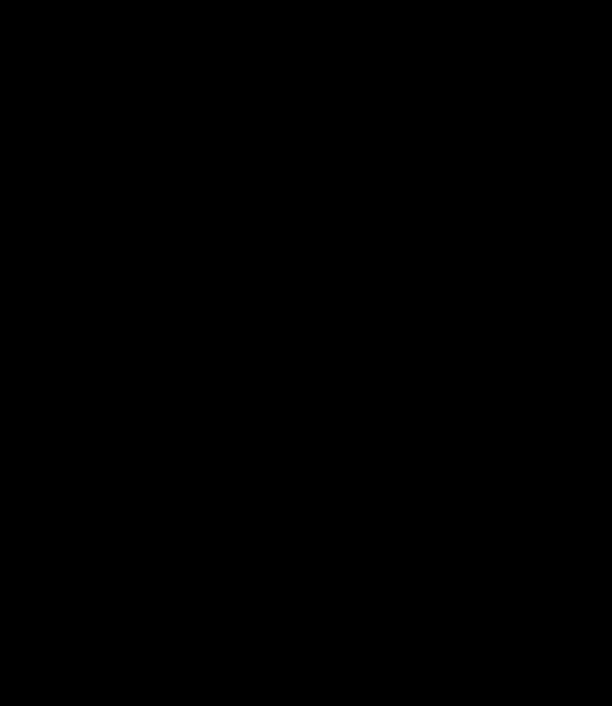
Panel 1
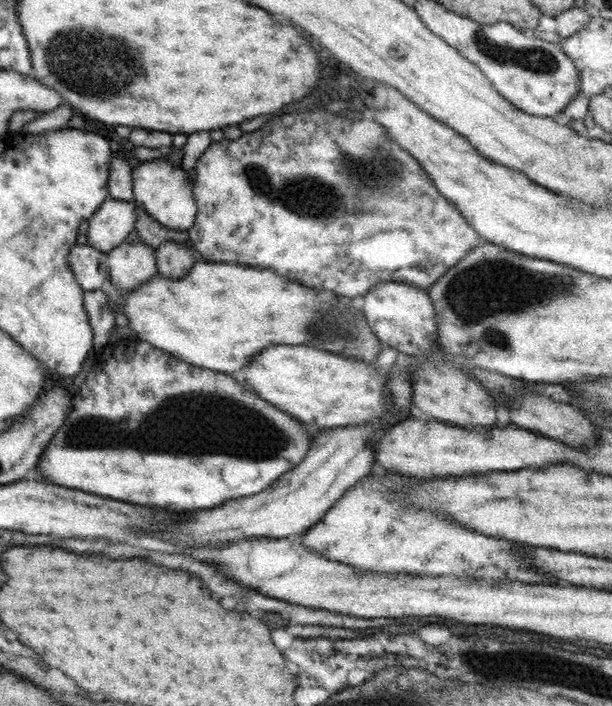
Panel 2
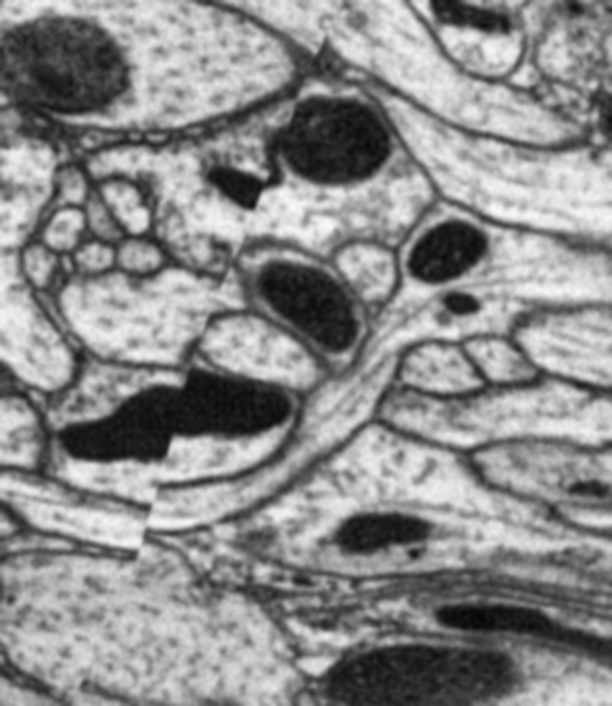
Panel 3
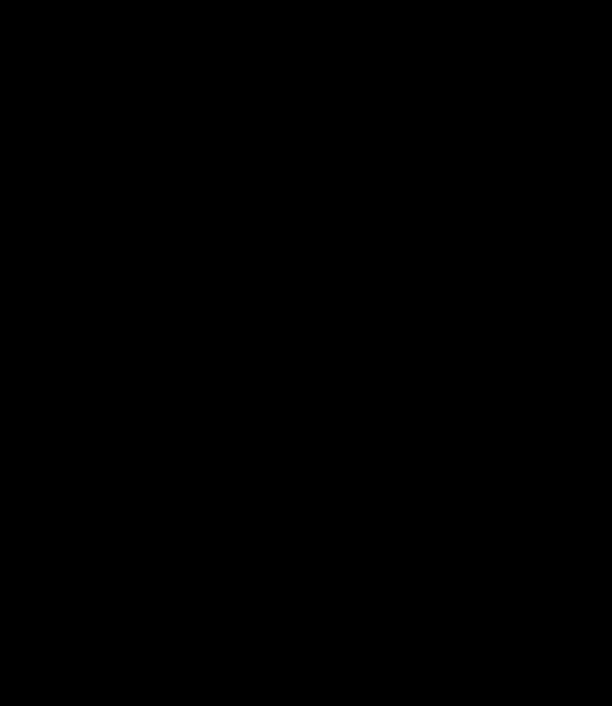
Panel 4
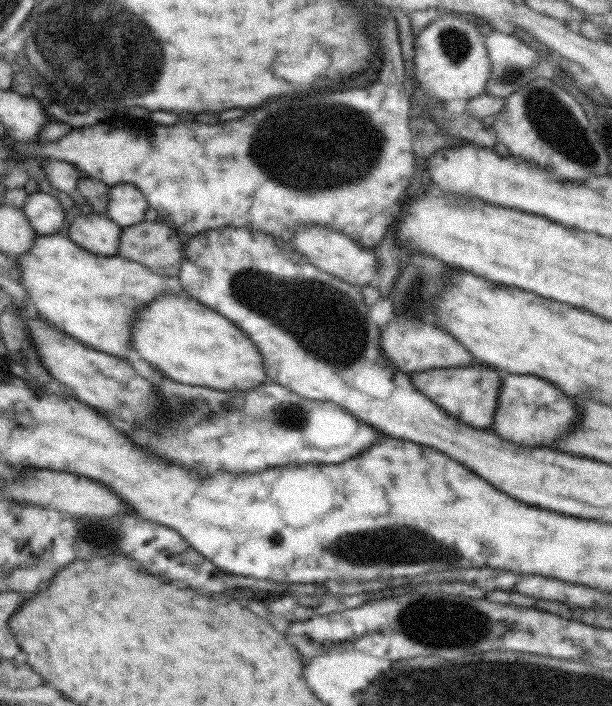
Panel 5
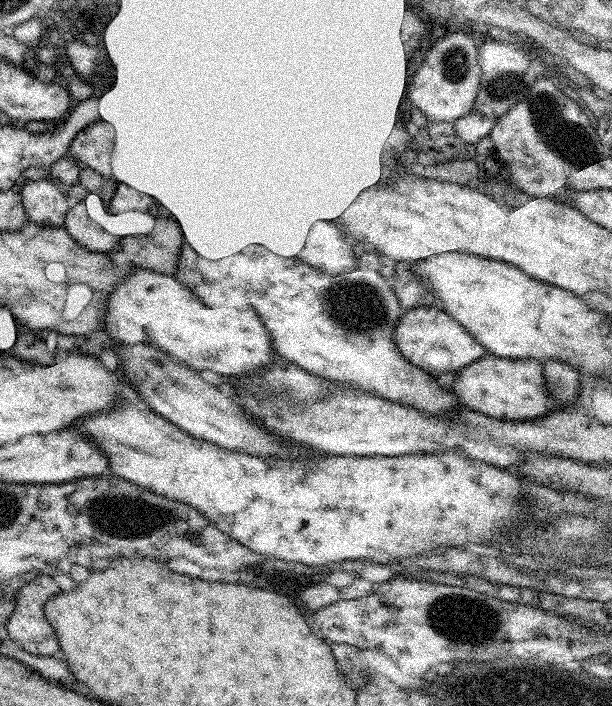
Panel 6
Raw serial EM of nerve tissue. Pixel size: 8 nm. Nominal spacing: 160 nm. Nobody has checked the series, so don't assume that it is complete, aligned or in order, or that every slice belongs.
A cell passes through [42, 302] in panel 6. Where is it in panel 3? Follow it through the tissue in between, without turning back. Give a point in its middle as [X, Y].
[154, 320]

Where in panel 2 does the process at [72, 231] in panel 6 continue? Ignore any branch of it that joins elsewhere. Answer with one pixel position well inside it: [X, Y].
[129, 266]

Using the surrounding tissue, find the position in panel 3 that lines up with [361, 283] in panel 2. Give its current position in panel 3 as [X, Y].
[332, 254]

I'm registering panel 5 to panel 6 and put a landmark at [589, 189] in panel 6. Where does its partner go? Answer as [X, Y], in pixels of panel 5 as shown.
[553, 190]

